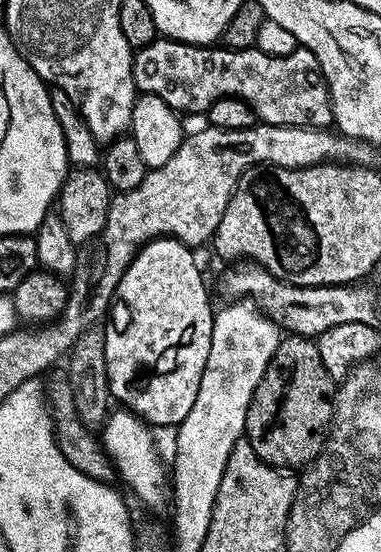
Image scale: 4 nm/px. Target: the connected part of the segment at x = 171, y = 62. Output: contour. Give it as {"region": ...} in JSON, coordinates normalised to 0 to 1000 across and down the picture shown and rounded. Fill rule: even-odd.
{"region":[[[412,69],[404,78],[362,89],[352,103],[357,161],[386,174],[420,174],[446,196],[459,197],[462,205],[522,203],[533,207],[575,181],[612,174],[622,181],[640,181],[693,225],[850,236],[871,230],[869,165],[858,159],[858,145],[848,139],[848,129],[827,100],[793,83],[777,87],[774,94],[756,101],[709,101],[675,85],[525,83],[478,80],[470,72],[446,69]]]}

